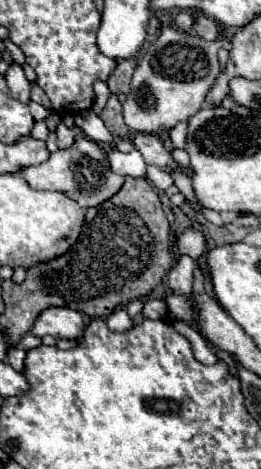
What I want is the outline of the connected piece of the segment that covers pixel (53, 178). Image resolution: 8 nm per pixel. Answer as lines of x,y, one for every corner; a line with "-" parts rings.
78,137
74,141
74,145
70,149
60,149
56,153
50,155
50,159
46,159
40,165
32,165
32,167
20,167
18,175
32,187
32,189
48,189
48,191
60,191
66,197
74,199
80,207
88,209
88,207
96,207
104,201
108,201
110,197
114,197
120,187
124,185
124,177
116,175
110,169
110,161
106,151
92,139
88,137

